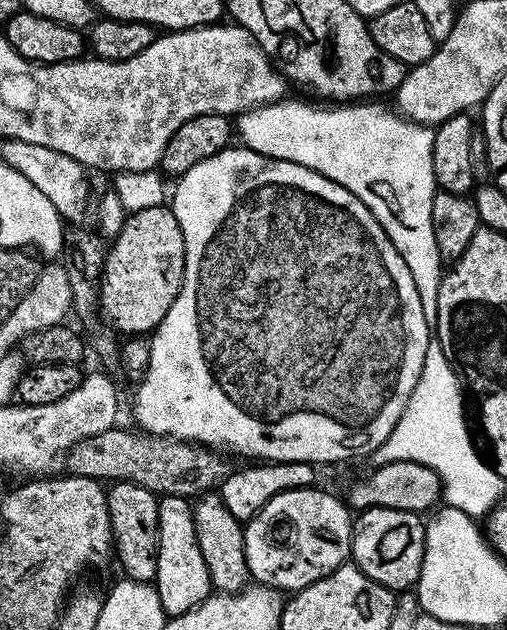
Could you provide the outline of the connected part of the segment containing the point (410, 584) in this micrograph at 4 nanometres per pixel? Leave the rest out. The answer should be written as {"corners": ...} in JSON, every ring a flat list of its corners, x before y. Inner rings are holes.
{"corners":[[390,508,364,509,353,521,352,563,363,570,367,578,379,582,395,594,412,589,421,577,425,557,425,526,426,521,415,512]]}

